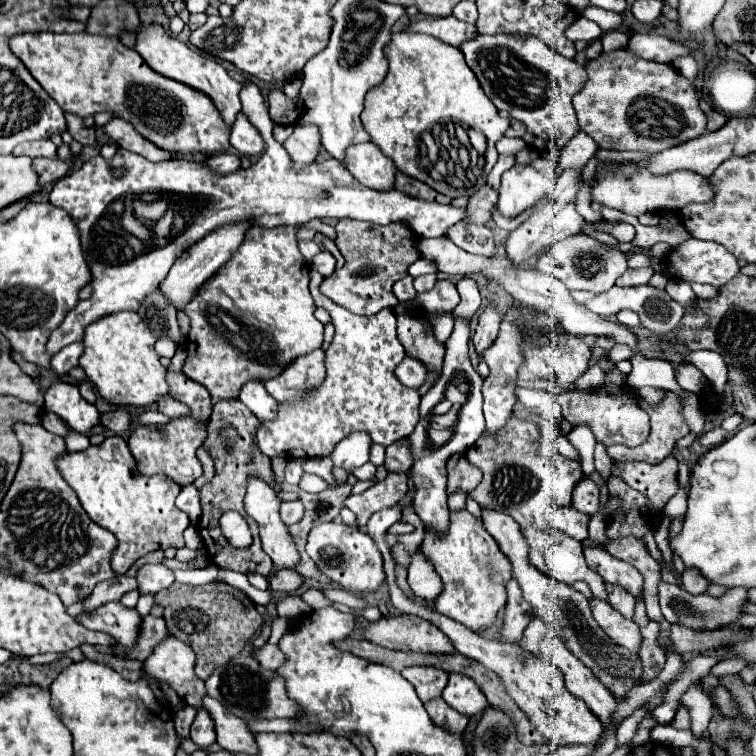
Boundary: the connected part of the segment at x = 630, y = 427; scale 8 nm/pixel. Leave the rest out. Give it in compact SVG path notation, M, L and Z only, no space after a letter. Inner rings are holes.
M627 386L619 388L599 388L593 392L565 392L557 396L559 406L563 408L563 416L567 422L577 426L579 422L587 422L597 438L597 442L603 442L605 446L611 444L623 444L629 448L635 448L643 444L649 436L649 416L643 408L639 408L631 396L627 396Z

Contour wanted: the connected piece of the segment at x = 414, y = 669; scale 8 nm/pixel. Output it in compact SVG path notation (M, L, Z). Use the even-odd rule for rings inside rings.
M409 666L409 668L403 668L401 674L415 686L423 702L439 698L449 680L449 674L445 670L431 668L431 666Z

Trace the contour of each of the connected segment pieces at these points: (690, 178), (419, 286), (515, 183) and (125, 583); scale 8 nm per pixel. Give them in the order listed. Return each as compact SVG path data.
M631 172L631 176L633 178L607 176L607 180L599 180L599 184L595 184L595 188L591 190L591 198L607 208L641 216L645 212L657 212L659 208L679 210L691 202L707 202L713 196L709 180L703 180L703 176L695 176L695 172L673 172L671 176L647 176L647 172Z
M427 274L427 276L417 276L413 286L417 292L427 292L431 286L435 286L437 282L437 274Z
M538 157L538 170L533 166L515 164L501 176L497 206L505 216L519 216L549 194L549 188L555 188L557 166L552 165L548 170L540 165L543 162L548 161Z
M117 576L113 580L107 580L103 584L97 584L93 588L93 592L85 598L85 604L83 604L83 612L93 612L95 608L107 604L107 602L113 602L113 600L119 600L123 594L131 592L131 590L137 590L139 584L135 578L129 578L129 576Z

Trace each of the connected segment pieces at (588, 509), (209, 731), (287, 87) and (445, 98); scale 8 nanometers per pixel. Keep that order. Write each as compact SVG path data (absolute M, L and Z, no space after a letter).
M583 478L573 492L573 508L583 514L593 516L599 510L599 504L601 504L599 486L593 480Z
M199 708L191 726L191 738L199 748L209 748L215 742L215 724L205 708Z
M297 76L295 78L292 78L291 80L285 82L283 91L290 98L295 98L299 95L299 91L302 86L302 83L303 83L302 76Z
M413 32L393 34L387 44L387 54L391 70L377 88L379 92L367 92L365 110L361 114L361 122L371 136L371 142L379 146L379 150L389 156L403 174L439 190L439 180L433 180L419 164L419 136L437 122L457 122L481 130L487 136L487 162L483 168L485 178L499 158L495 142L509 128L509 120L501 118L493 102L485 96L483 88L475 80L475 74L467 68L463 54L455 46L443 44L433 36Z

